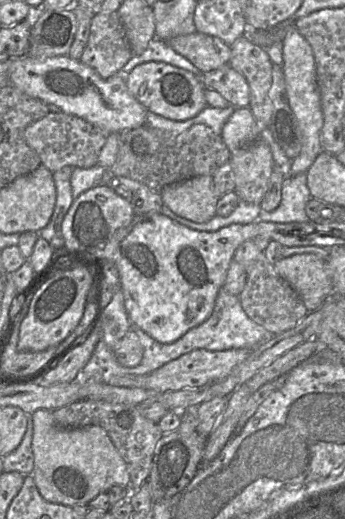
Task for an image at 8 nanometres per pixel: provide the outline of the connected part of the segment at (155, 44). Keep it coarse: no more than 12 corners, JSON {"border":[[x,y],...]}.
{"border":[[156,37],[121,71],[131,72],[148,61],[165,62],[196,76],[200,70]]}

